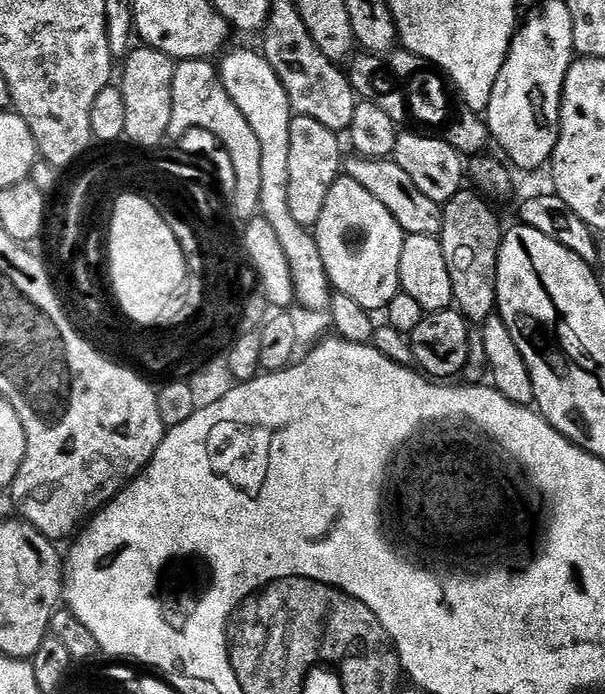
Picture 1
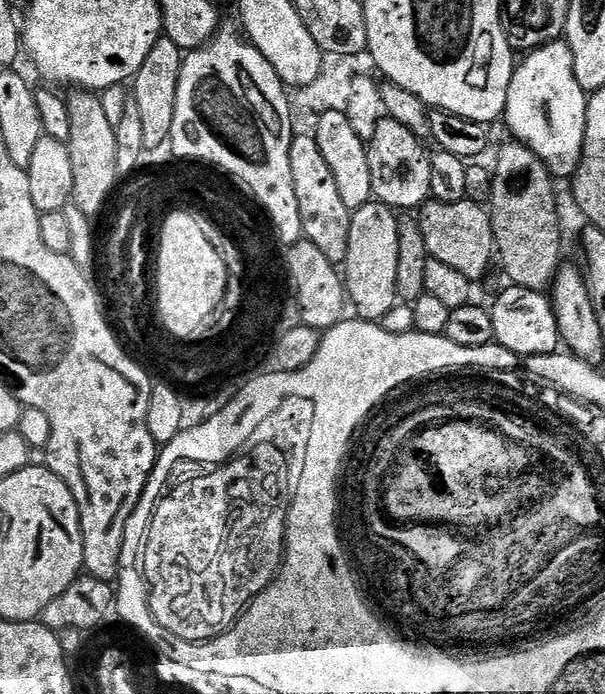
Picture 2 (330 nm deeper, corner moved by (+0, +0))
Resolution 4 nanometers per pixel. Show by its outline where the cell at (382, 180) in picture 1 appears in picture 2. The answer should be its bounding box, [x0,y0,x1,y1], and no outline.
[419,198,494,282]

